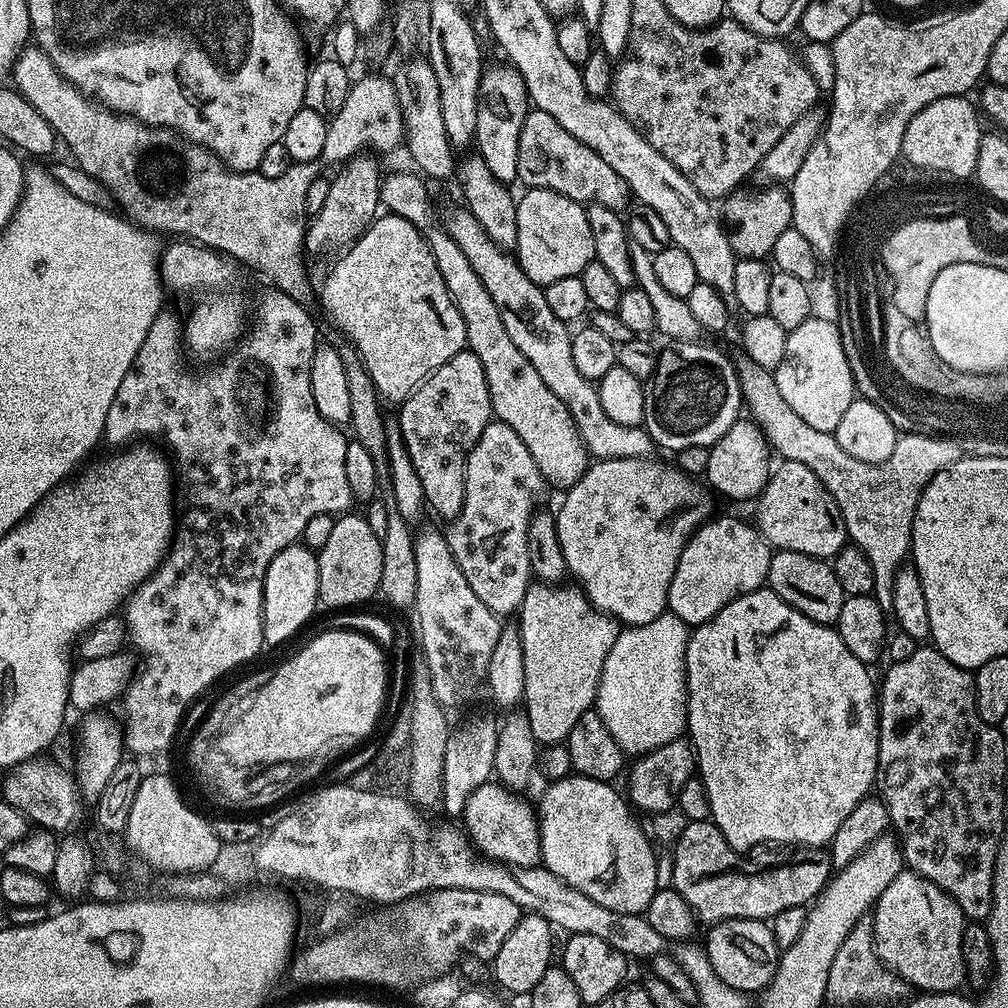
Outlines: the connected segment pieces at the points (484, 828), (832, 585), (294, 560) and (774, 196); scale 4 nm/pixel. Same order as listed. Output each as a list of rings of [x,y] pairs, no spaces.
[[[487,782],[479,784],[462,807],[463,825],[476,848],[483,850],[493,861],[500,861],[516,870],[533,868],[541,863],[538,812],[524,798],[499,782]]]
[[[785,548],[773,551],[766,584],[774,594],[778,594],[778,598],[782,598],[782,602],[819,624],[835,625],[837,618],[842,614],[846,599],[842,582],[838,582],[836,572],[827,559],[798,554]]]
[[[303,542],[286,546],[274,554],[274,562],[264,575],[264,643],[280,644],[288,640],[308,619],[312,611],[318,608],[320,591],[318,590],[317,553]]]
[[[740,186],[723,197],[722,224],[737,257],[759,260],[771,253],[774,242],[778,242],[778,234],[792,224],[792,198],[785,189],[783,192],[780,188],[746,187]]]

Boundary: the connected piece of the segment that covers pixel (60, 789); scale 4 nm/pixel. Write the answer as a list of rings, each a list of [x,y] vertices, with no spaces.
[[[31,758],[15,764],[3,773],[4,792],[2,799],[10,806],[14,806],[24,813],[29,821],[35,822],[41,829],[64,834],[76,818],[76,800],[78,801],[78,789],[74,783],[71,771],[59,768],[48,758]]]

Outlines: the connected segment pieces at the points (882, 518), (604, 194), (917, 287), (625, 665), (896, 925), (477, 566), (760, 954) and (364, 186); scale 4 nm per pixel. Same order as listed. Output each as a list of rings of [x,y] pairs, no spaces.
[[[740,354],[735,357],[736,377],[740,383],[740,398],[747,415],[764,431],[768,447],[780,455],[781,461],[793,460],[810,466],[820,479],[820,484],[838,502],[838,510],[844,519],[848,540],[860,548],[874,570],[876,587],[874,595],[885,610],[892,607],[892,582],[896,569],[912,547],[912,523],[918,502],[926,486],[942,469],[955,462],[950,444],[933,445],[927,440],[913,443],[897,439],[894,454],[881,464],[867,464],[850,458],[838,446],[835,435],[826,430],[814,430],[795,410],[790,410],[786,398],[778,390],[775,375],[769,369],[758,366],[754,358]]]
[[[539,110],[529,111],[528,117],[522,122],[522,134],[518,138],[516,180],[519,183],[524,183],[525,189],[554,190],[558,194],[576,200],[585,206],[601,204],[607,208],[624,210],[630,204],[630,193],[626,181],[617,172],[610,170],[610,166],[606,166],[606,162],[602,162],[602,158],[598,158],[598,154],[594,154],[594,150],[590,150],[590,146],[578,142],[578,138],[574,138],[574,134],[566,134],[566,130],[562,130],[562,126],[558,126],[558,122],[554,118],[550,118],[550,114]]]
[[[949,214],[936,219],[910,221],[908,228],[896,236],[888,234],[883,241],[888,248],[888,267],[896,276],[898,308],[903,308],[907,314],[919,316],[926,310],[930,286],[942,270],[955,264],[975,264],[977,260],[985,258],[983,251],[972,243],[968,228],[962,223],[963,218],[960,214]]]
[[[665,610],[661,616],[654,618],[653,621],[625,627],[614,642],[610,654],[606,654],[606,662],[602,666],[602,678],[598,682],[598,690],[596,691],[594,710],[602,718],[602,722],[606,722],[606,730],[610,730],[610,734],[614,734],[614,742],[618,742],[618,746],[629,757],[636,758],[643,753],[653,752],[658,746],[677,739],[685,731],[688,722],[688,675],[686,674],[684,659],[686,658],[686,646],[688,645],[689,635],[689,625],[684,624],[682,618],[678,618],[673,612]]]
[[[905,870],[882,890],[876,899],[874,911],[870,916],[870,935],[876,949],[876,955],[887,967],[891,968],[900,978],[909,985],[921,988],[921,993],[954,992],[965,983],[964,963],[962,962],[962,934],[966,917],[963,910],[934,882],[917,872]]]
[[[493,419],[486,430],[482,430],[476,445],[468,451],[464,505],[456,519],[447,525],[446,535],[462,575],[466,577],[466,582],[470,582],[470,590],[474,590],[474,594],[482,598],[482,603],[501,618],[506,618],[510,612],[515,613],[519,609],[533,579],[526,530],[530,515],[528,499],[532,496],[532,488],[539,484],[542,484],[542,477],[534,458],[530,458],[530,450],[526,450],[526,442],[522,442],[522,438],[518,438],[518,434],[510,430],[510,426]]]
[[[717,920],[711,925],[702,949],[710,960],[715,974],[726,984],[741,994],[759,993],[776,972],[778,949],[771,927],[763,920]]]
[[[357,154],[352,159],[343,161],[339,165],[340,173],[330,180],[326,202],[322,202],[320,213],[311,217],[306,230],[304,246],[309,253],[328,246],[351,245],[359,239],[377,215],[381,207],[382,171],[380,172],[380,164],[374,157],[364,155]]]

